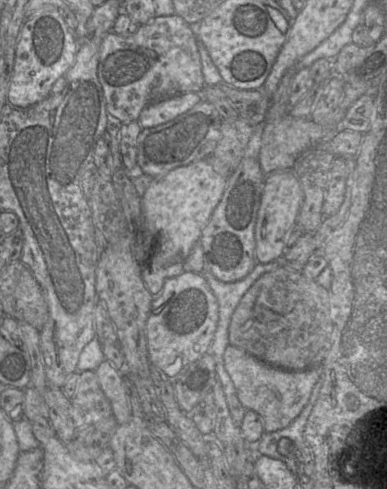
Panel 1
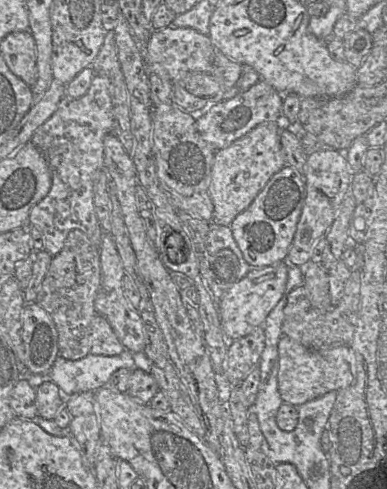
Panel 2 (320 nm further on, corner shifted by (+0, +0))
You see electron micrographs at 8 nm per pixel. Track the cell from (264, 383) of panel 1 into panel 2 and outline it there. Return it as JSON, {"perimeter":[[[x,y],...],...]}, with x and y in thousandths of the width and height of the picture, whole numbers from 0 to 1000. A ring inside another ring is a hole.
{"perimeter":[[[742,687],[718,701],[718,798],[731,824],[757,830],[902,789],[920,767],[922,728],[907,708],[881,706],[837,716],[798,714]]]}

